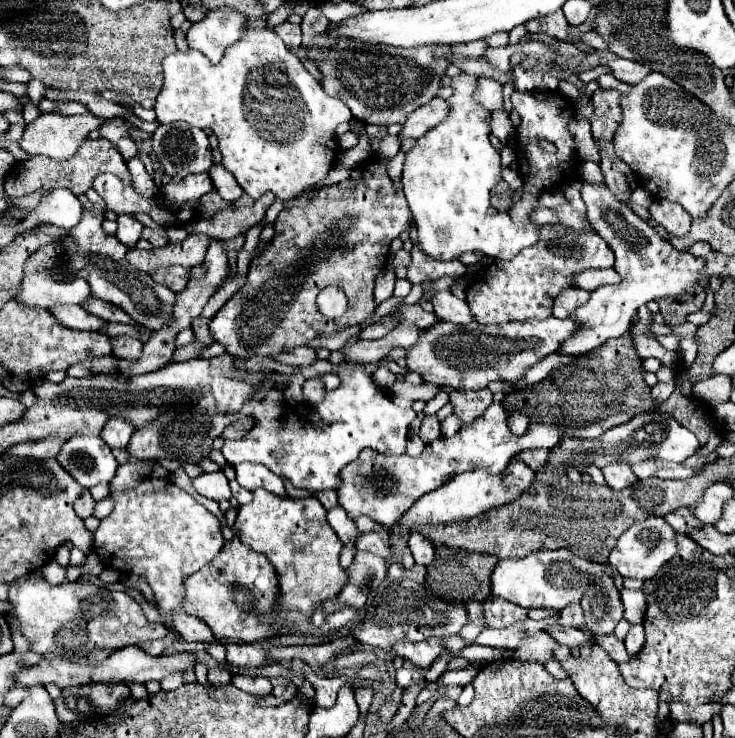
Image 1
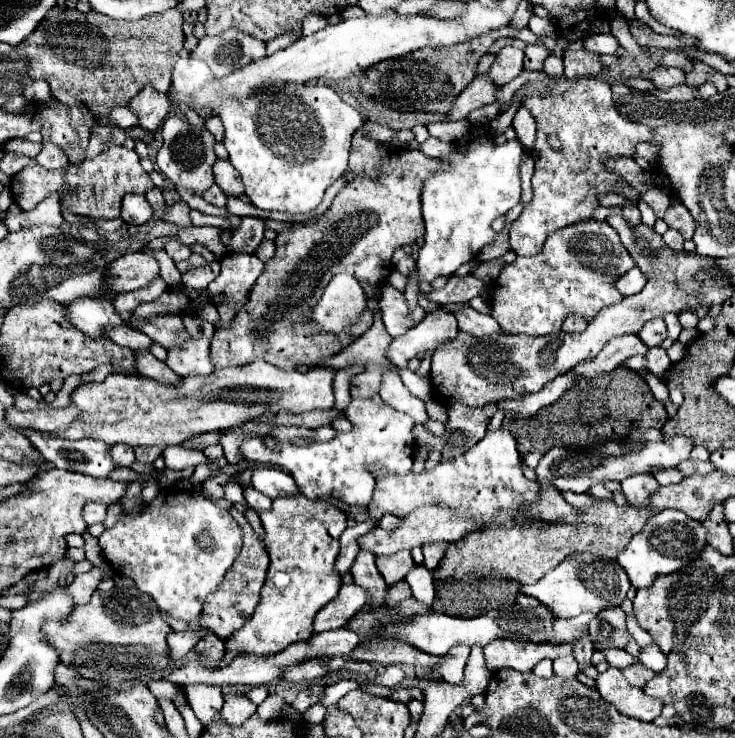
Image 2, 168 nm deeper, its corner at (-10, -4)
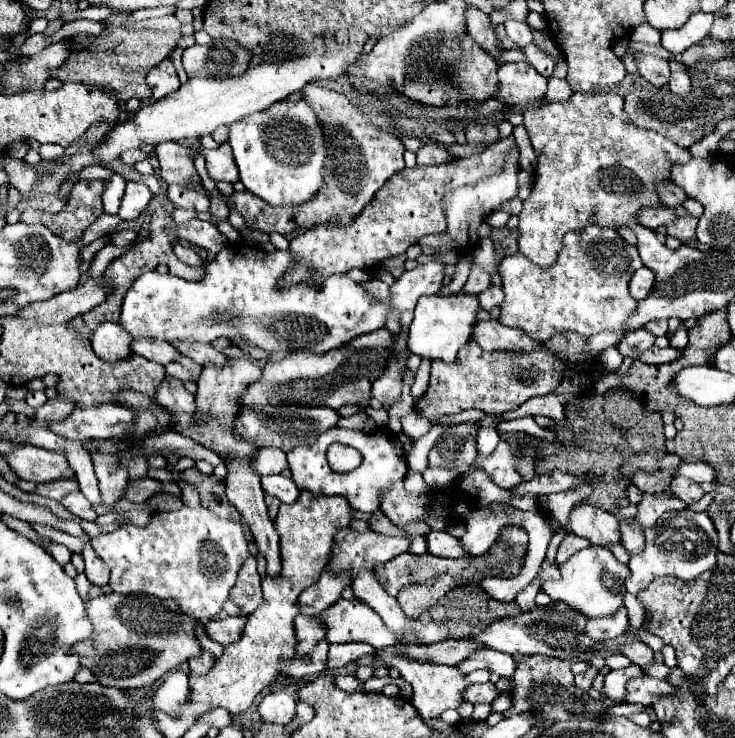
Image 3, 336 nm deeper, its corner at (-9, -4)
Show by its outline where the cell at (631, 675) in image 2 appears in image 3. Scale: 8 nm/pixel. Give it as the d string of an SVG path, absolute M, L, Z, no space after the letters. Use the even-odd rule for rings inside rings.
M649 676L631 678L627 682L627 700L643 704L643 706L651 706L655 696L673 694L673 692L675 692L675 686L671 686L665 680L657 680L657 678L649 678Z

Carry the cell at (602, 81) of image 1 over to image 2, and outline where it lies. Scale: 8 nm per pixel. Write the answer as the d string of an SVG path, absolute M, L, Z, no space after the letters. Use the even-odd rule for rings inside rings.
M682 84L668 92L656 89L656 96L662 100L692 100L698 97L698 88Z

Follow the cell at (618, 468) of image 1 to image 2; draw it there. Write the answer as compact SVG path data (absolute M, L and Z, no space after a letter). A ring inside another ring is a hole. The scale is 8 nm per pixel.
M634 474L622 480L622 492L630 504L646 508L650 506L650 496L660 488L652 474Z

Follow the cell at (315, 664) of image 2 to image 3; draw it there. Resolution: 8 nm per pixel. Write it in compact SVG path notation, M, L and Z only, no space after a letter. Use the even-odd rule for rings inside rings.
M355 642L355 644L331 644L329 656L327 656L327 670L337 670L347 666L349 662L355 662L361 656L373 654L371 646Z

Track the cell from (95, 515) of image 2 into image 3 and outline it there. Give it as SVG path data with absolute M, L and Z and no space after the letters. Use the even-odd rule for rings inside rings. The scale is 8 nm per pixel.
M71 492L71 494L67 494L61 504L63 504L71 514L79 516L81 520L89 520L89 522L95 522L95 520L97 520L95 508L91 506L91 502L89 502L81 492Z

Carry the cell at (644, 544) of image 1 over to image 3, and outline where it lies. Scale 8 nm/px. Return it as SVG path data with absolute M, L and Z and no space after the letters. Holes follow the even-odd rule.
M675 512L677 516L667 516L659 524L645 528L645 548L639 554L633 554L629 560L629 578L625 580L627 592L639 594L659 576L675 576L681 580L691 580L715 566L717 552L717 532L711 524L707 512Z

